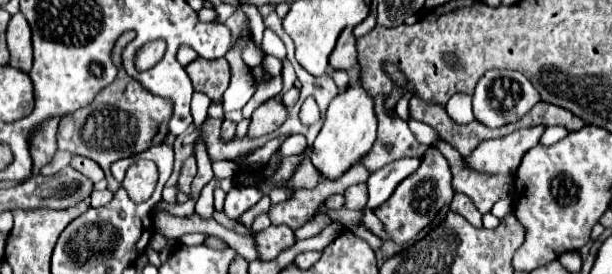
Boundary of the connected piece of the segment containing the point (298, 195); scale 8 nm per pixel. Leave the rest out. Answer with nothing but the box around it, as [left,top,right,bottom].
[269,159,369,229]

